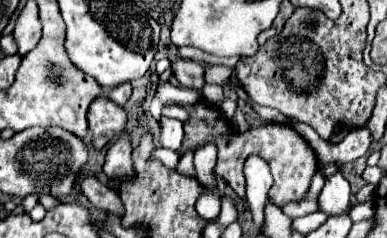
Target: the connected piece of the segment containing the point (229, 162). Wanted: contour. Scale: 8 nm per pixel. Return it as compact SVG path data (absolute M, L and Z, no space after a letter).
M199 101L193 105L181 105L181 107L189 111L189 119L183 123L185 139L177 153L185 155L187 151L197 151L199 147L207 143L213 143L217 147L217 165L213 169L213 175L223 179L237 193L239 199L245 199L243 163L249 155L263 157L271 167L271 175L273 175L273 187L269 191L271 203L283 207L285 203L297 201L307 193L309 183L313 179L313 171L317 171L317 163L315 163L313 151L307 147L307 143L297 133L277 123L263 123L259 127L249 129L247 133L239 133L233 129L231 121L223 115L223 111L207 101Z

